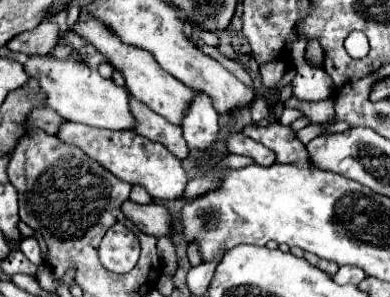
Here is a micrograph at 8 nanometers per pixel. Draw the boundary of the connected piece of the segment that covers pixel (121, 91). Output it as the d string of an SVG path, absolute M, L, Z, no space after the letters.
M31 55L25 63L25 71L29 73L29 77L35 77L41 89L47 93L47 105L67 121L103 129L135 129L137 121L129 107L129 89L115 85L111 79L103 79L97 69L89 69L87 65L77 67L77 63L53 63L49 61L49 57Z

